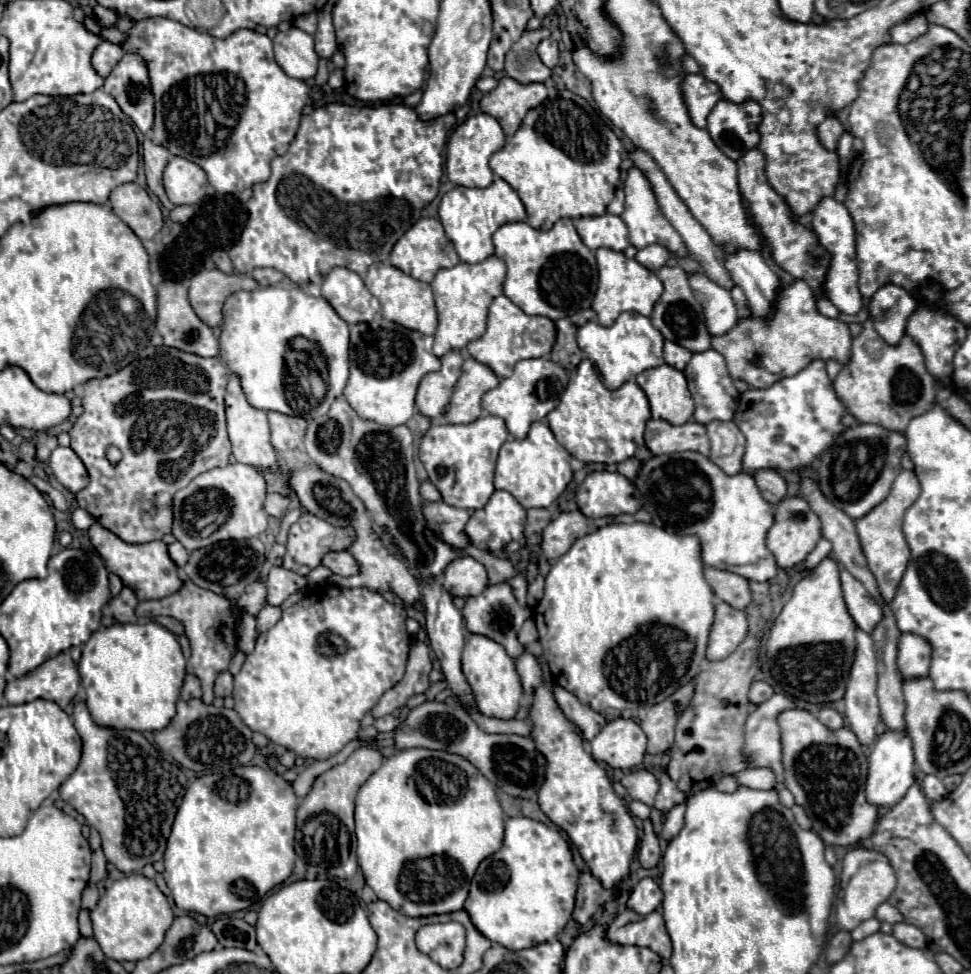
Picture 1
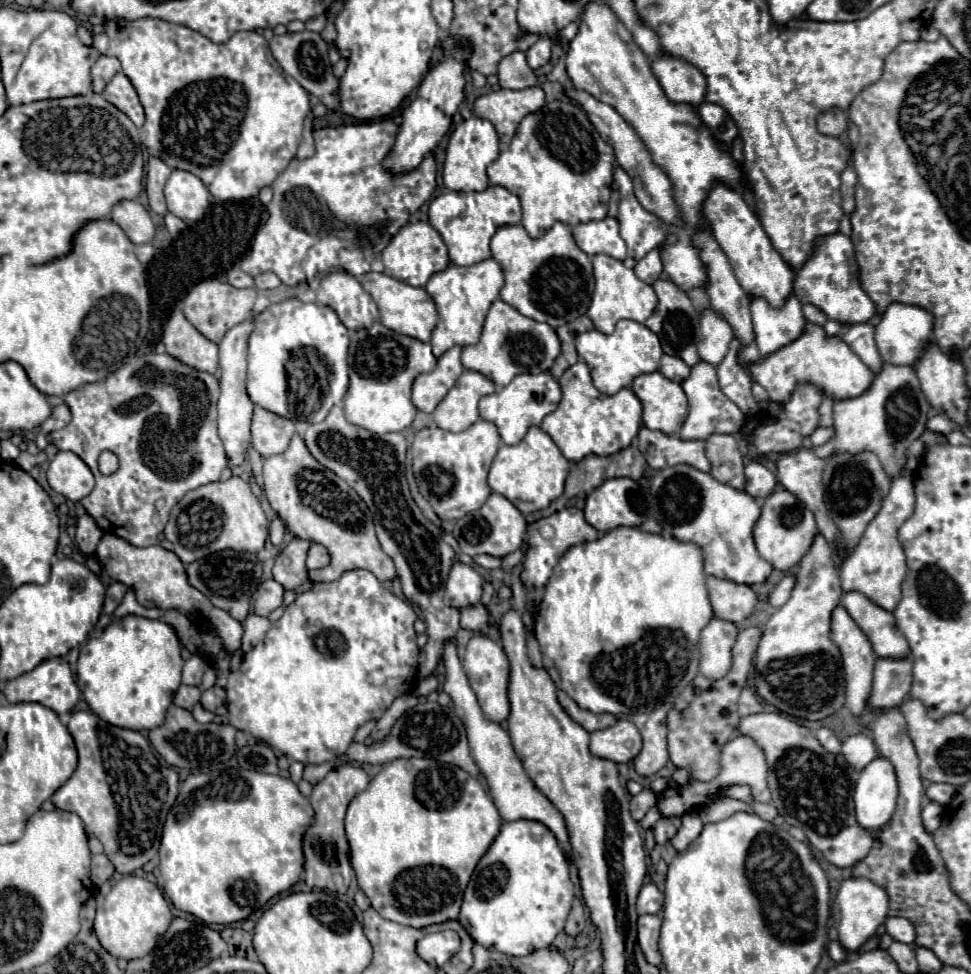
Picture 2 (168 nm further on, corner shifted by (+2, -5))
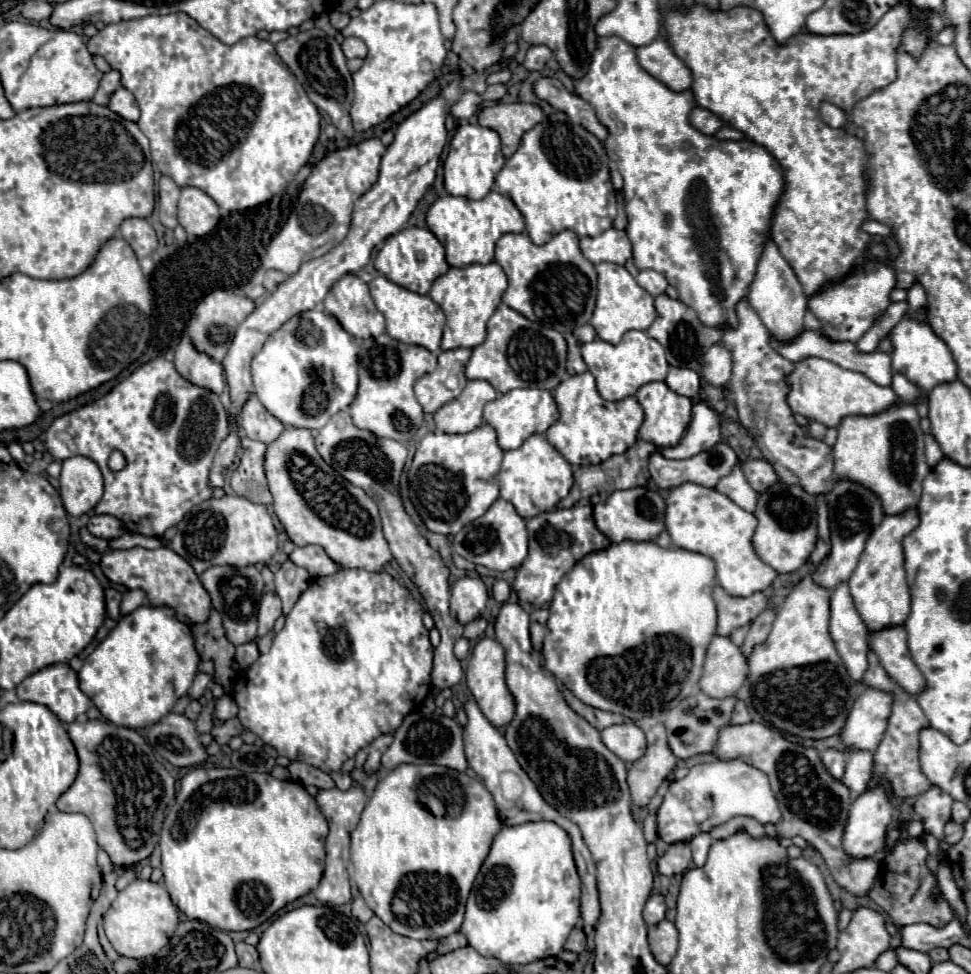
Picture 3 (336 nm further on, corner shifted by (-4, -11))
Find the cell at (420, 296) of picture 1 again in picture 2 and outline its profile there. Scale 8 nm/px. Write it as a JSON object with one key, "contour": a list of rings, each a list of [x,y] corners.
{"contour":[[[374,271],[364,273],[362,287],[376,301],[378,311],[380,311],[380,321],[388,329],[402,333],[402,335],[408,335],[408,337],[414,337],[414,339],[420,339],[420,341],[430,341],[432,331],[438,323],[438,313],[436,313],[432,297],[422,287],[412,287],[412,285],[398,281],[386,273],[374,273]]]}

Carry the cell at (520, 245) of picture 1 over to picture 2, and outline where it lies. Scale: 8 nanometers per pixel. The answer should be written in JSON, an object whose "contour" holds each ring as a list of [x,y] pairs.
{"contour":[[[554,223],[548,233],[538,239],[532,239],[522,225],[504,225],[494,233],[490,249],[506,277],[504,287],[500,289],[500,299],[526,317],[544,321],[556,329],[588,311],[594,291],[592,261],[574,243],[568,225]]]}

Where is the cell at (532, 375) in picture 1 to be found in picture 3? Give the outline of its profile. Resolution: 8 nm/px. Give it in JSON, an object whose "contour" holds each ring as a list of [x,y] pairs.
{"contour":[[[512,389],[498,395],[498,399],[486,403],[484,407],[484,421],[496,431],[498,445],[504,451],[520,447],[532,433],[544,433],[552,423],[558,421],[558,417],[560,413],[552,393],[542,389]]]}

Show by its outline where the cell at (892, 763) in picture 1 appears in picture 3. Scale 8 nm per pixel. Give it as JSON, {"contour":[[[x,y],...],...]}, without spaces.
{"contour":[[[884,787],[864,791],[850,807],[842,845],[852,859],[872,857],[884,847],[886,831],[892,823],[892,803]]]}

